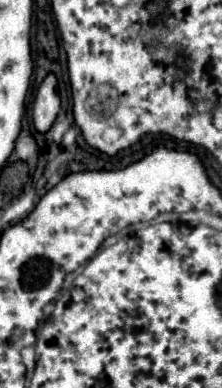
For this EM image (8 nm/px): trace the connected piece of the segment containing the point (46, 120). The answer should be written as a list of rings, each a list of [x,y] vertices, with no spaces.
[[[48,74],[40,84],[32,108],[32,120],[38,132],[46,132],[56,120],[60,110],[60,98],[56,94],[56,76]]]

